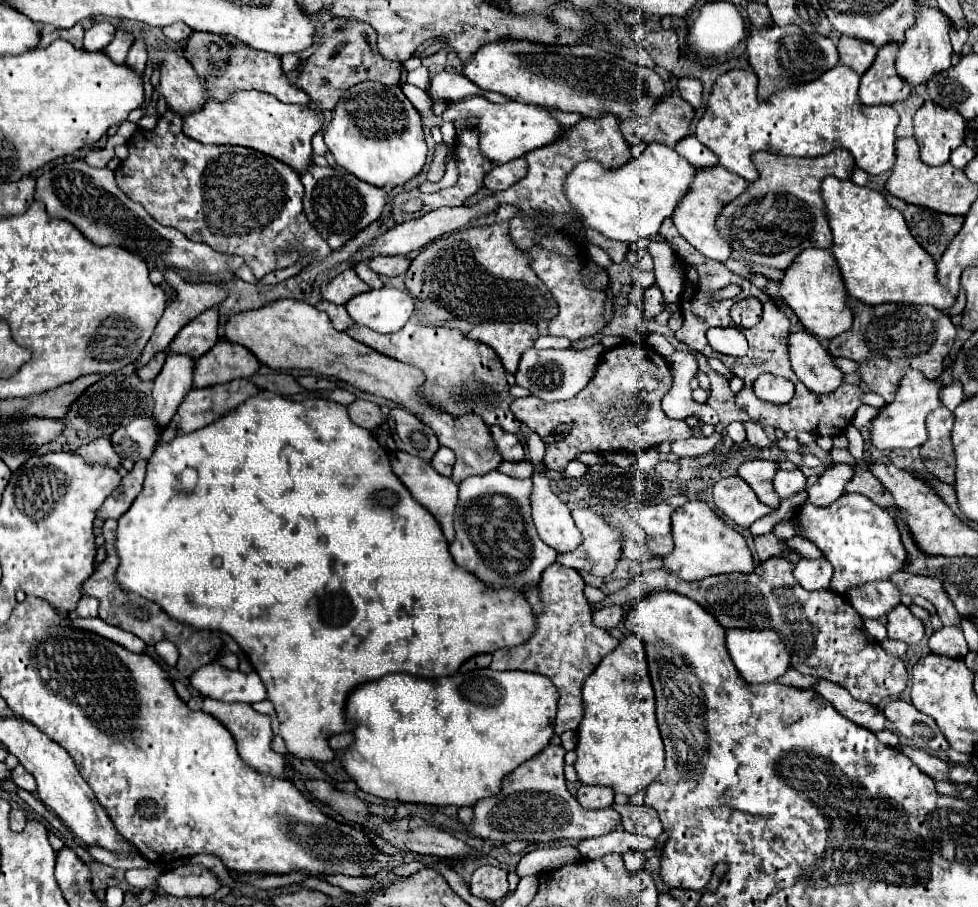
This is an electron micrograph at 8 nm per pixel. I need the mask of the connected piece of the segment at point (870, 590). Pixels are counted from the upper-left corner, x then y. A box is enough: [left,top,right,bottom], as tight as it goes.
[846,581,900,619]

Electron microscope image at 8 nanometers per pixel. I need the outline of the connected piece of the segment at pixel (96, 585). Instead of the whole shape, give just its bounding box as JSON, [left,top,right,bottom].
[82,519,224,677]

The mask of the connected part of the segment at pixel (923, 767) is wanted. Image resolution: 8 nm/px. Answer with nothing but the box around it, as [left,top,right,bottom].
[898,745,950,781]

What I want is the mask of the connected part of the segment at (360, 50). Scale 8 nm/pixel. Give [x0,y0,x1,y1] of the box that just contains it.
[294,19,402,111]

